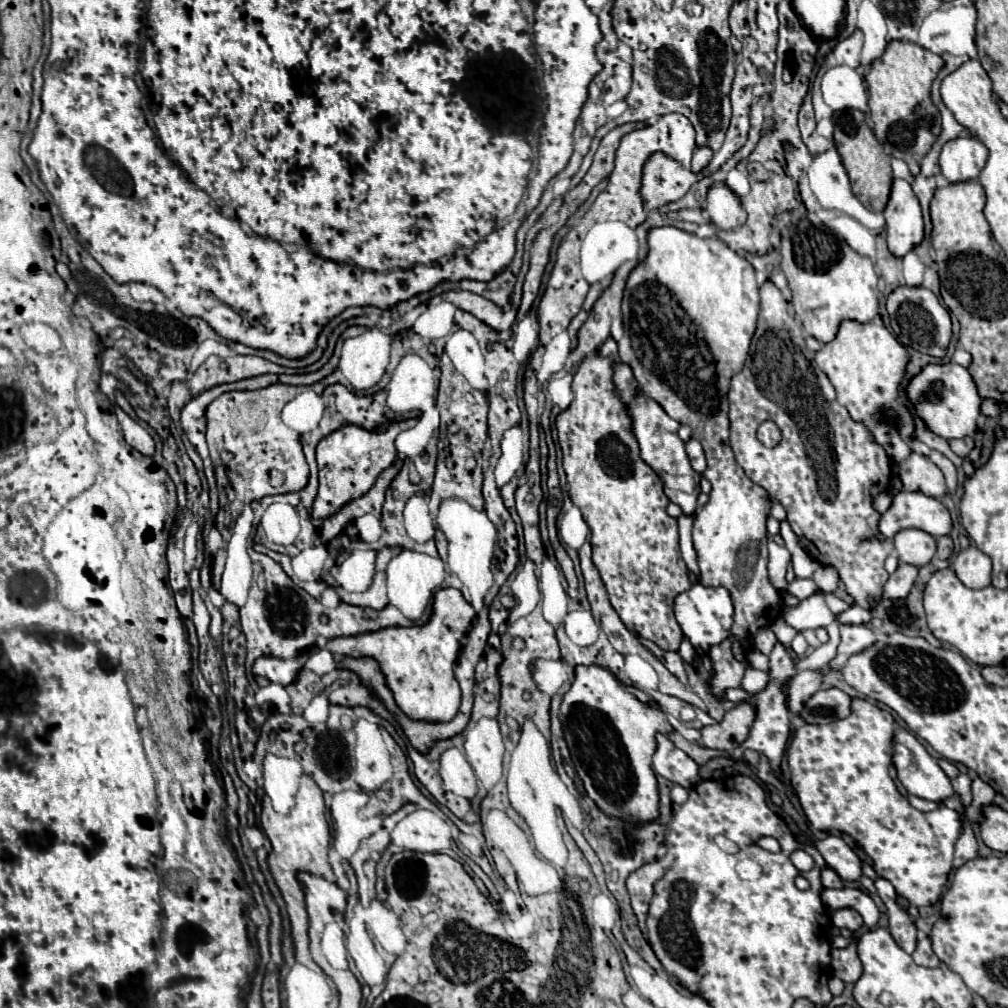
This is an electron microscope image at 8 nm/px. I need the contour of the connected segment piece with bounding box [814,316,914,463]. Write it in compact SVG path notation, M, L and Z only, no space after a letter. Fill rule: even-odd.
M876 316L874 321L868 323L860 323L860 321L842 321L836 337L826 343L820 351L816 351L816 363L818 367L828 375L828 379L832 381L836 393L838 393L838 403L844 405L852 419L862 421L872 433L874 439L886 449L886 453L892 457L892 461L902 463L908 455L910 455L910 439L914 433L914 423L912 423L912 415L910 411L898 403L898 383L904 377L904 367L908 363L908 351L892 337L892 333L886 329L880 316Z

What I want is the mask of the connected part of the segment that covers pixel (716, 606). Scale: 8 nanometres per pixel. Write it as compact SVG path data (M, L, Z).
M700 583L692 585L688 591L680 593L674 601L676 621L680 623L684 635L690 639L698 653L706 653L712 645L720 643L730 635L732 625L732 601L724 587L704 587Z

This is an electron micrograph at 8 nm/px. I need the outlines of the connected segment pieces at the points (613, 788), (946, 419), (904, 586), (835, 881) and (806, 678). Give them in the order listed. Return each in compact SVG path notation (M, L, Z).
M578 665L576 679L560 705L560 721L576 775L598 809L608 817L634 821L634 825L656 821L658 781L650 757L654 755L654 733L674 731L668 713L654 703L642 703L608 669Z
M928 363L918 375L910 379L910 383L906 385L906 395L908 401L914 405L918 417L932 433L944 439L960 439L968 435L972 437L976 433L976 419L980 415L982 399L970 373L958 363Z
M900 563L883 588L883 599L904 599L918 577L918 567Z
M826 867L824 871L822 871L822 883L824 883L824 887L830 887L830 889L842 889L844 885L842 885L842 879L834 873L834 869L830 869L830 867Z
M798 671L788 685L788 709L798 715L802 711L802 705L820 689L820 683L820 671Z

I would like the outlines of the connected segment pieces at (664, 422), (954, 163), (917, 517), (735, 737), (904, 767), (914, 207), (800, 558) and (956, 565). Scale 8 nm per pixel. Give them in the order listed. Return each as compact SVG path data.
M618 365L614 367L614 383L616 383L616 391L620 395L620 399L626 403L628 407L628 413L632 417L632 431L640 443L640 455L642 459L656 471L656 473L670 473L670 475L690 475L694 479L700 479L702 475L696 473L690 465L690 459L684 451L684 441L678 437L678 427L680 423L670 419L666 415L666 411L656 403L652 401L650 397L646 395L640 395L640 389L638 389L638 383L632 375L632 369L628 365Z
M958 137L948 141L940 155L942 175L950 183L976 179L988 159L988 149L974 137Z
M900 491L890 509L882 515L876 537L890 541L898 531L908 527L922 529L932 537L948 535L952 531L950 511L936 497L928 497L920 491Z
M740 703L734 709L730 709L720 723L702 727L698 745L708 747L708 749L732 751L744 743L752 721L754 721L754 705Z
M896 729L894 733L894 767L898 771L898 779L906 787L910 795L930 799L930 801L944 801L954 795L948 775L940 769L938 761L926 751L926 747L906 729Z
M894 179L890 199L884 209L888 249L896 257L904 257L924 237L920 203L906 179Z
M786 519L780 523L780 535L784 539L784 545L792 553L792 567L794 567L796 577L812 577L812 573L820 567L820 563L814 561L808 555L808 551L800 545L798 537L794 537L794 531L790 529L790 525L788 525Z
M970 545L968 549L960 551L952 565L950 565L958 579L972 589L982 589L990 585L990 577L992 577L992 565L990 565L990 557L986 557L986 553L982 553L976 545Z

